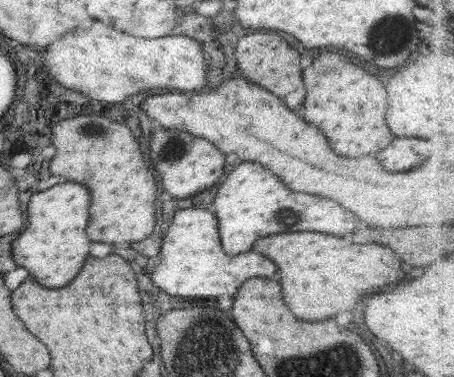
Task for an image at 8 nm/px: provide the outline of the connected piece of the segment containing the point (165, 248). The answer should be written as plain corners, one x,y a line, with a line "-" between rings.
180,209
174,215
163,239
164,243
158,254
162,257
162,263
152,270
152,283
168,295
191,299
214,298
222,293
234,295
242,281
246,281
248,277
270,277
276,273
276,265
266,257
256,255
254,251
246,251
244,255
238,254
236,257
228,257
228,254
222,253
218,220
214,213
204,209

